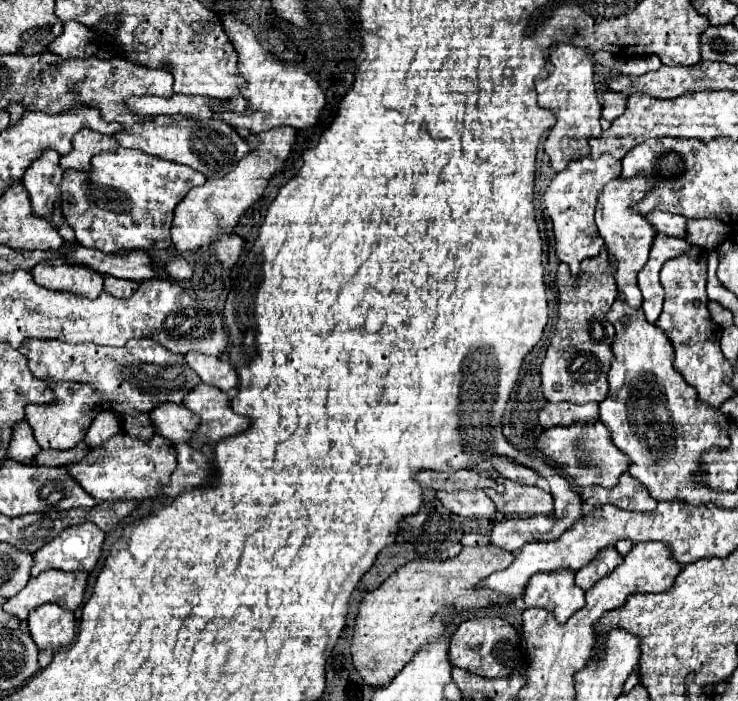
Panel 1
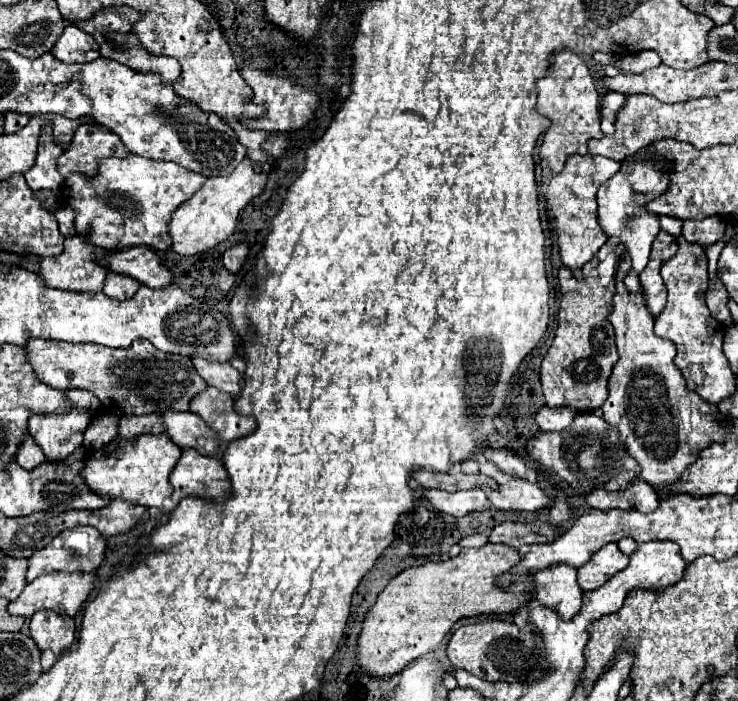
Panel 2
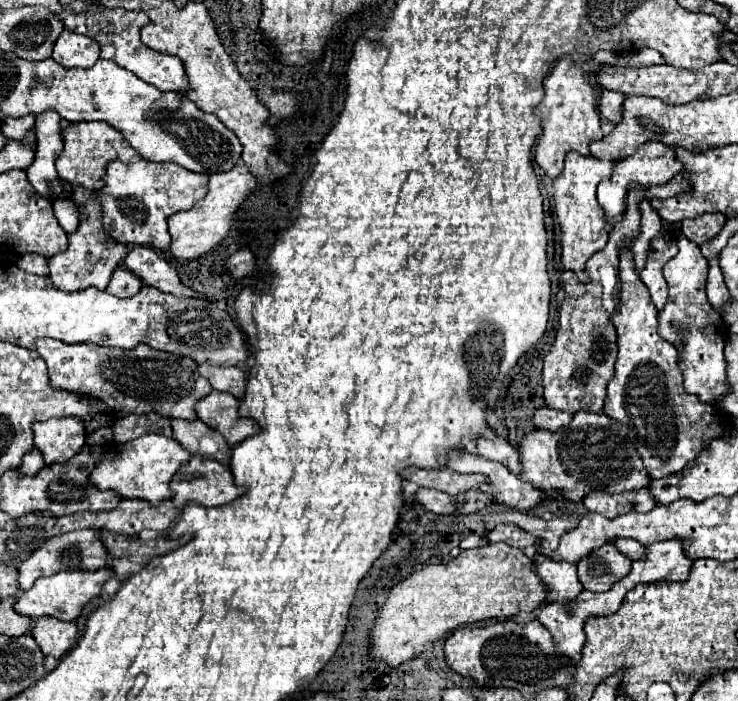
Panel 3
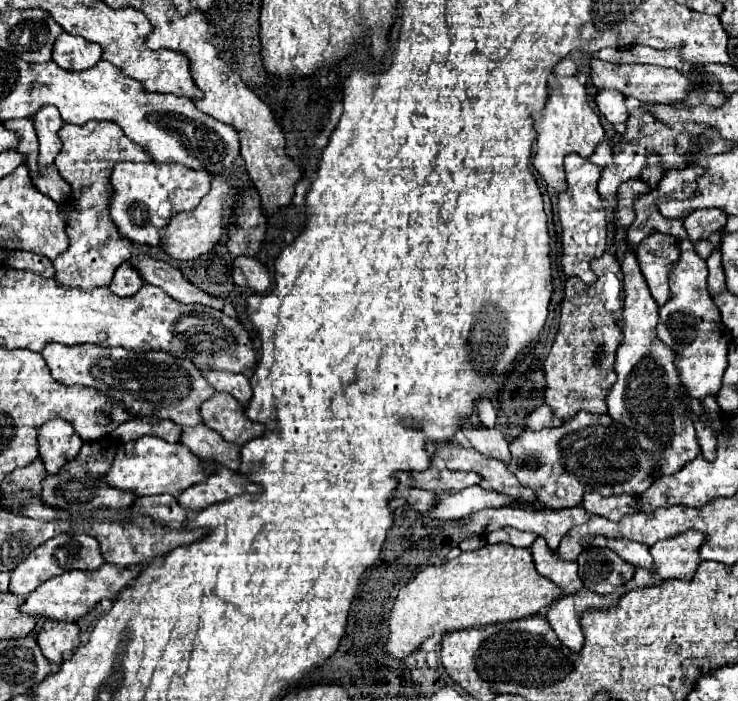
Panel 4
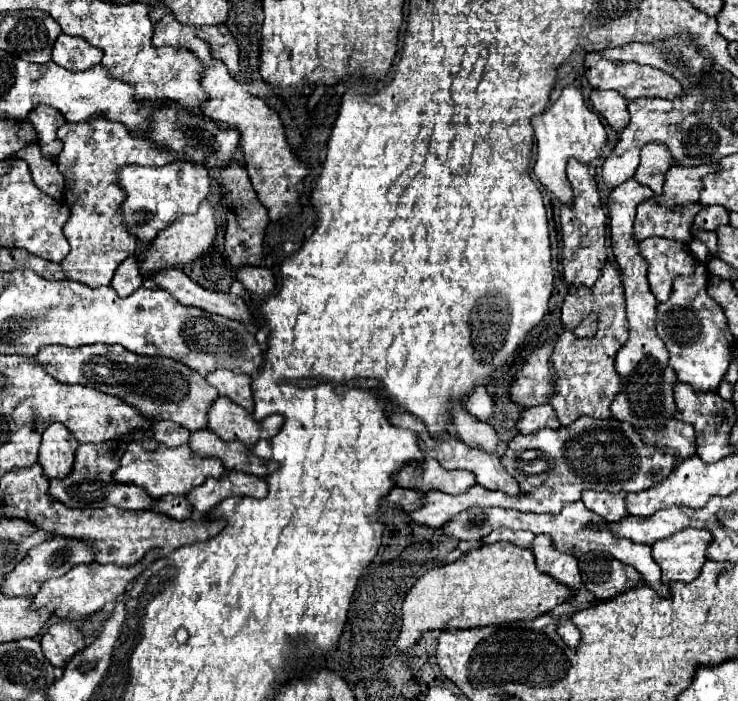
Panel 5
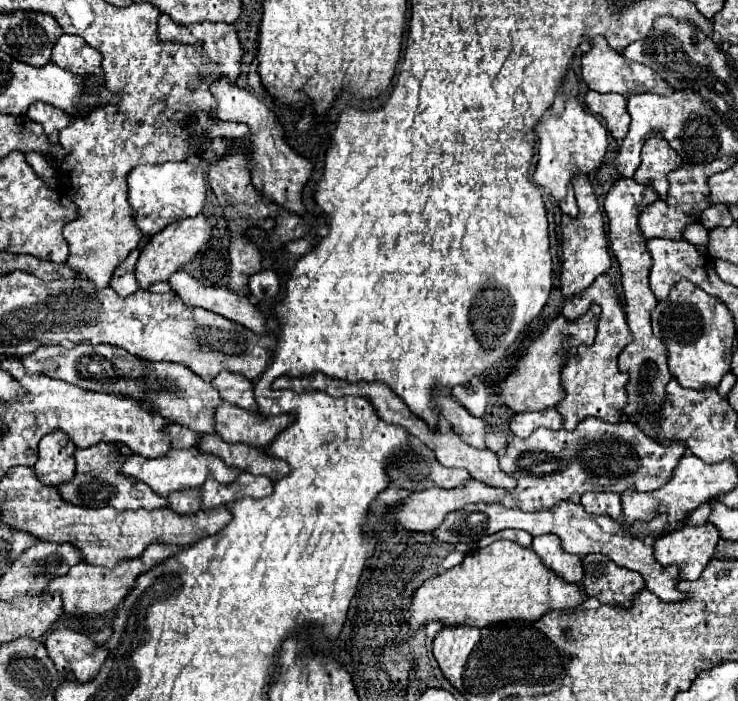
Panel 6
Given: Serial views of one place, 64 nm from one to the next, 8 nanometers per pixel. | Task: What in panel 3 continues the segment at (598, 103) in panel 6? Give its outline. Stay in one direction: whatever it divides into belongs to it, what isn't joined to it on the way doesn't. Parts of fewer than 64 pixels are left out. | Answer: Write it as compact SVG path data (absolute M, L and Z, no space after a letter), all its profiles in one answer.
M604 90L602 96L600 96L600 114L604 118L608 118L612 124L618 124L620 122L620 110L622 110L622 104L624 104L626 96L620 94L620 92L612 92L612 90Z

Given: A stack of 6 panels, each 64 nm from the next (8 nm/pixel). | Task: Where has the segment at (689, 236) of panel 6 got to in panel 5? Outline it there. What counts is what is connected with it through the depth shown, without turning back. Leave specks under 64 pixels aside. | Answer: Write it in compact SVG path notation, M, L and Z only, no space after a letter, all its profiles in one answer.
M697 230L693 232L693 238L704 240L704 243L710 250L711 256L713 258L718 258L717 235L715 231Z

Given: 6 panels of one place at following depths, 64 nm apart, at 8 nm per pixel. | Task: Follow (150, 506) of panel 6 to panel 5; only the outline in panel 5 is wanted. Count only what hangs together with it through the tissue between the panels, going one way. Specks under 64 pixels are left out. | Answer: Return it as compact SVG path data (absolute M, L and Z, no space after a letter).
M108 440L100 444L80 444L76 450L72 472L62 480L50 480L48 494L68 508L116 506L116 508L126 508L126 510L144 510L148 506L148 500L152 498L142 488L112 482L112 472L120 466L118 458L120 454L124 454L124 448L126 448L124 440Z

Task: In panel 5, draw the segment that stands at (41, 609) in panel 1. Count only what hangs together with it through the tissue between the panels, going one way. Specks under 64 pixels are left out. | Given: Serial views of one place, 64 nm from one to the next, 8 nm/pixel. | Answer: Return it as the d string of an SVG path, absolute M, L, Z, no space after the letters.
M54 622L42 634L40 644L50 664L64 668L74 652L80 652L84 648L84 638L82 632L70 622Z

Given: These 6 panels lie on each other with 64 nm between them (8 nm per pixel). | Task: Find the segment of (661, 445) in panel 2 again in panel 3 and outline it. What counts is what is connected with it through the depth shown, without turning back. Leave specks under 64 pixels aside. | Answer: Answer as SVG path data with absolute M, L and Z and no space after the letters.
M620 250L620 298L612 324L618 332L618 360L614 378L608 384L604 414L628 428L628 440L640 454L650 480L678 474L692 462L710 440L720 436L722 420L714 404L704 404L682 386L678 368L678 350L656 334L658 310L654 308L646 286L634 274L632 252Z

